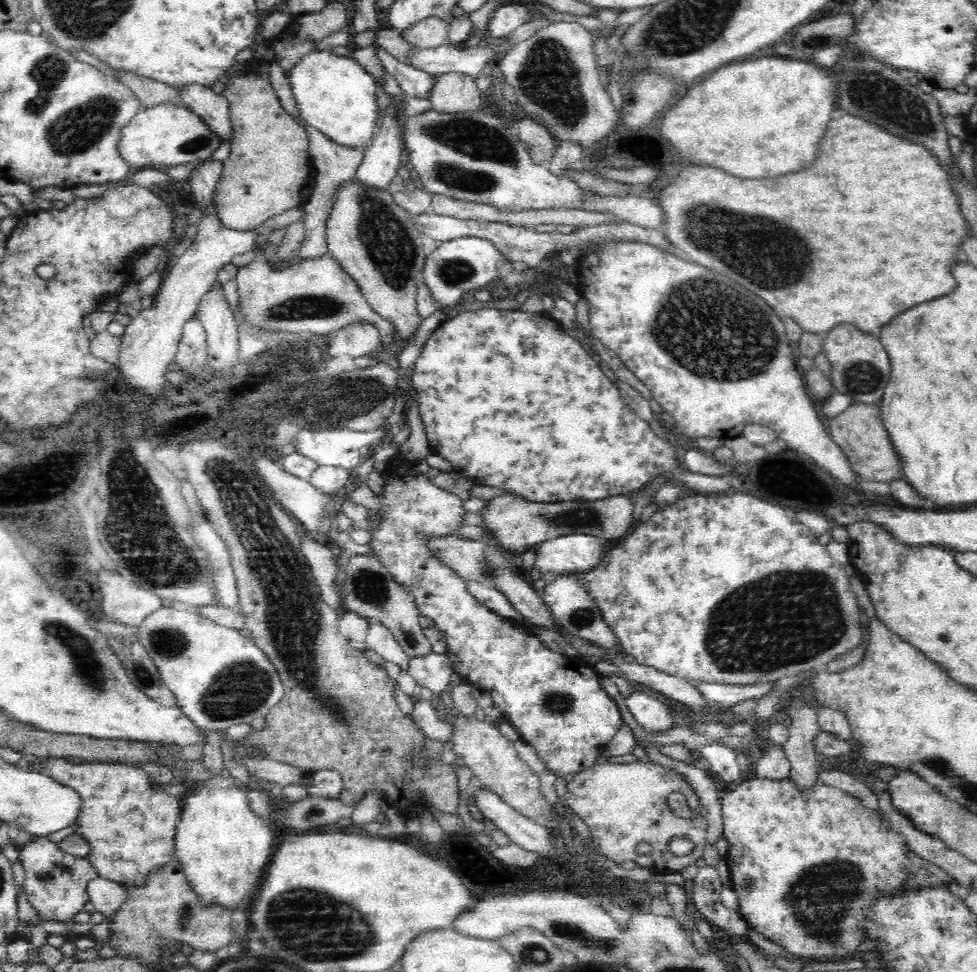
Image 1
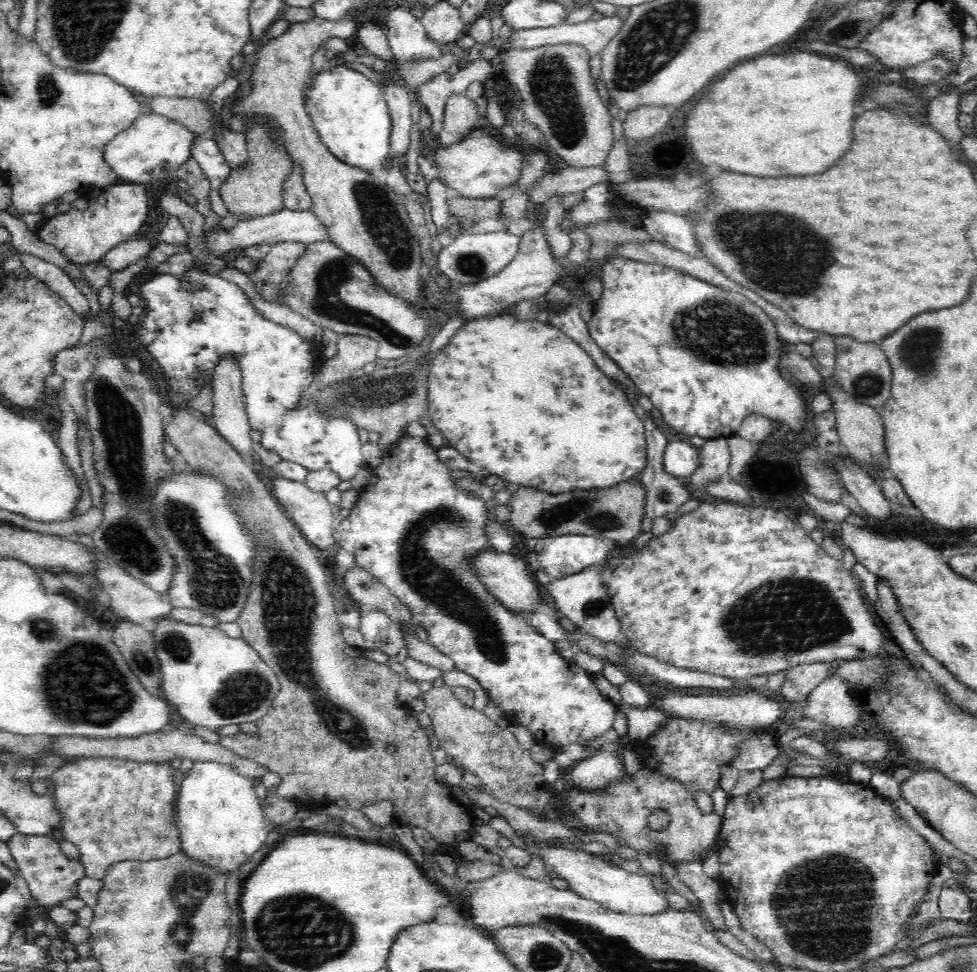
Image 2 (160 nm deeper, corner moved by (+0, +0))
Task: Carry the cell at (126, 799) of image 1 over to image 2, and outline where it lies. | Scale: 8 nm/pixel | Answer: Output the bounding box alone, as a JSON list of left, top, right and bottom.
[52,757,181,878]

